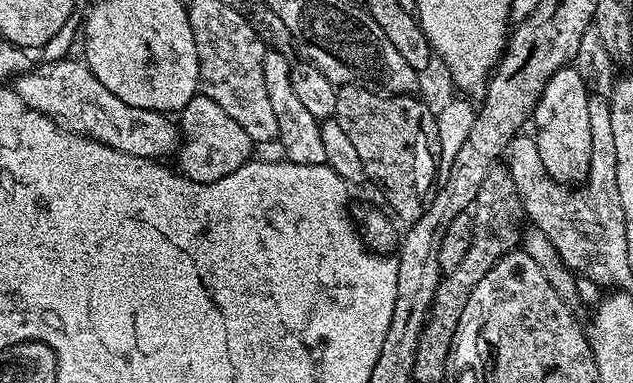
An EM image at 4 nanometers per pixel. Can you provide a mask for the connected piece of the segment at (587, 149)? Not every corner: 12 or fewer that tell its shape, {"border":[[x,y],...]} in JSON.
{"border":[[551,75],[531,118],[546,173],[589,176],[590,86]]}

